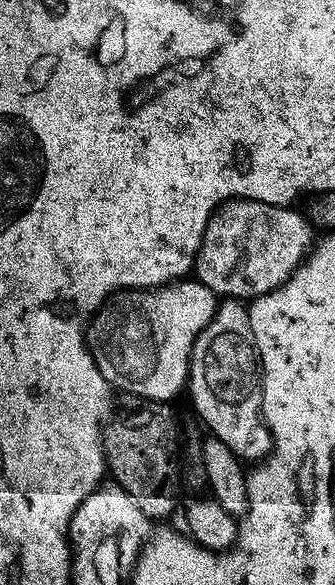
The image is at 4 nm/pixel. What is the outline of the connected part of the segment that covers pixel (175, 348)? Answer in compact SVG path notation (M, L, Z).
M184 278L179 282L162 284L158 288L130 288L117 292L116 295L111 297L111 299L105 303L104 307L92 317L86 328L88 346L93 358L96 359L96 365L102 374L102 378L106 378L106 382L111 384L113 389L120 391L121 388L122 391L129 392L129 397L132 398L159 400L161 402L169 402L168 400L174 399L179 392L183 393L185 391L188 382L188 363L192 361L192 347L198 338L198 334L200 334L204 327L210 322L210 318L214 318L217 303L218 297L210 290L210 286L202 286L202 282L195 278Z

